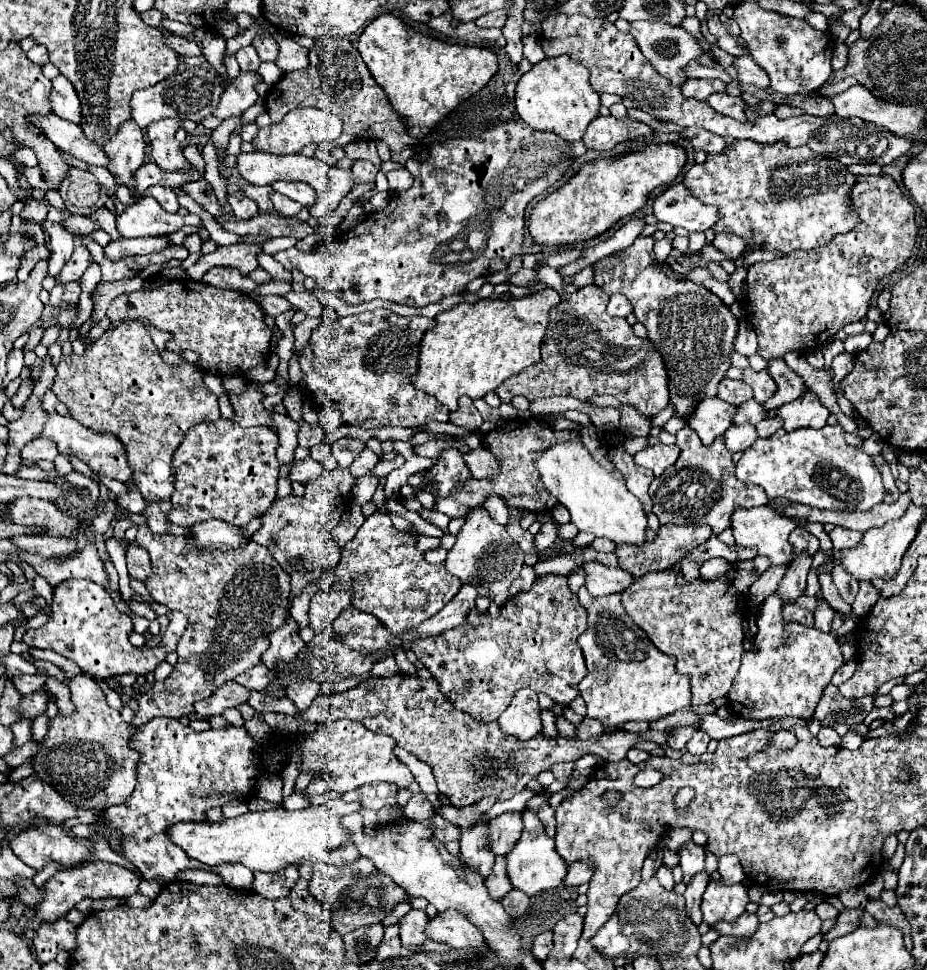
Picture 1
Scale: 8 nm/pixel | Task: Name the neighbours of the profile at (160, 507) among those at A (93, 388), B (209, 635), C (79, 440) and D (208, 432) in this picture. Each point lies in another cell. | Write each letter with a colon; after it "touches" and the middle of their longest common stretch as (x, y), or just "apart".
A: touches (158, 499)
B: touches (155, 532)
C: apart
D: touches (168, 511)

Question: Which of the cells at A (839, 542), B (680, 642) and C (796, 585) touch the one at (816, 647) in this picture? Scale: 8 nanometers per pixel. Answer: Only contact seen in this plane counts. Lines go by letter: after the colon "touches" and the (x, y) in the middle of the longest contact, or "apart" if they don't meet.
A: apart
B: touches (736, 674)
C: touches (779, 598)

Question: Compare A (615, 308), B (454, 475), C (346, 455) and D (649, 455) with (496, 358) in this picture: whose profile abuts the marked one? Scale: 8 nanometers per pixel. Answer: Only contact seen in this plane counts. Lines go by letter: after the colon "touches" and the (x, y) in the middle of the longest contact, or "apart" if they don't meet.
A: apart
B: apart
C: apart
D: apart

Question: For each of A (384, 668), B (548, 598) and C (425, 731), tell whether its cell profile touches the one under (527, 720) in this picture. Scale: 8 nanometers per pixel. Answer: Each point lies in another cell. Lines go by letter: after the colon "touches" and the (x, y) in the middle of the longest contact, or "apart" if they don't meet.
A: apart
B: touches (514, 695)
C: touches (514, 736)

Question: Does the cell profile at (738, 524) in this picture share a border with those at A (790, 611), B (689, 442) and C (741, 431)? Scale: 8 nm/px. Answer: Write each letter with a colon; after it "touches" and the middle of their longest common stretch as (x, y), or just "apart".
A: apart
B: touches (743, 507)
C: apart

